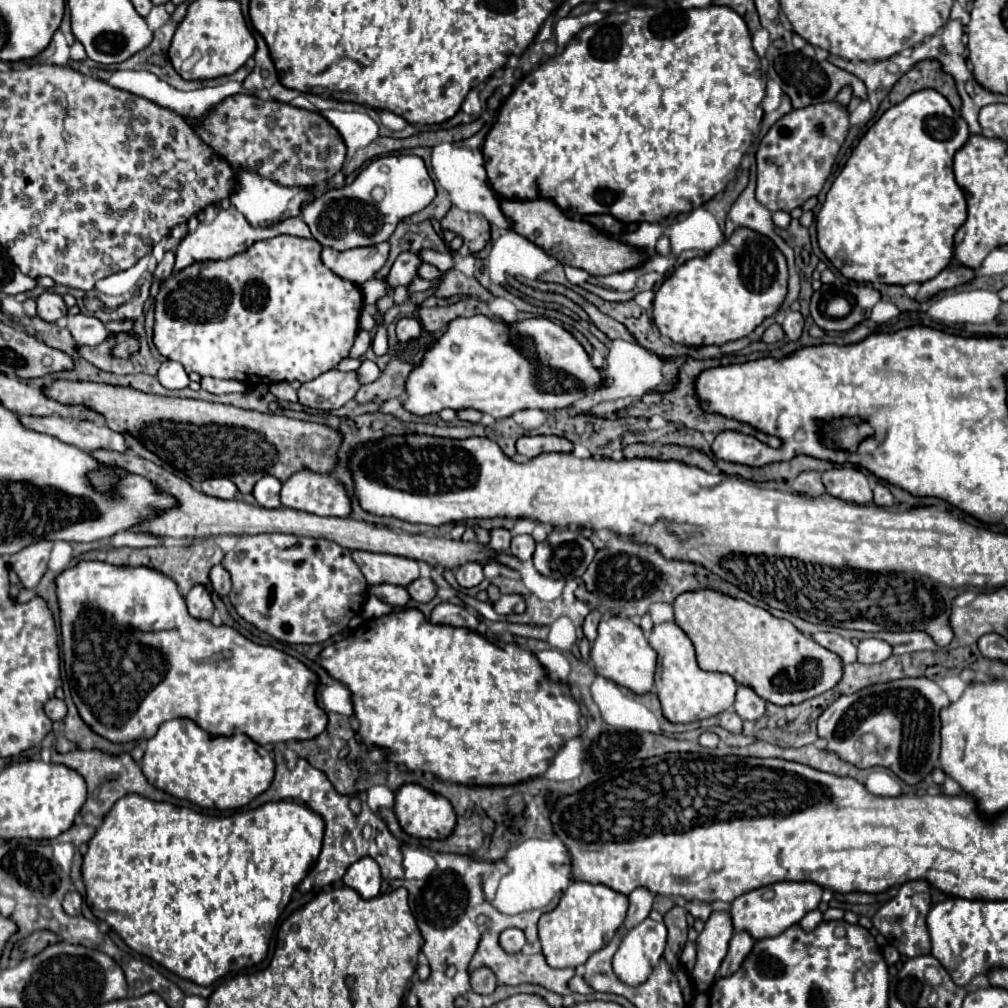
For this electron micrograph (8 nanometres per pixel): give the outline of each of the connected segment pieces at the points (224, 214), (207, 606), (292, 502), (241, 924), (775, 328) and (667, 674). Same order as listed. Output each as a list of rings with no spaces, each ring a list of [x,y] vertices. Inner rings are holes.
[[[233,206],[227,208],[227,210],[219,208],[219,212],[217,212],[217,216],[215,216],[215,220],[211,224],[199,224],[195,234],[189,234],[189,236],[185,236],[181,240],[181,244],[175,250],[177,262],[175,262],[173,272],[177,274],[187,266],[197,264],[197,262],[205,262],[205,260],[229,260],[235,254],[241,254],[247,248],[251,248],[255,242],[275,238],[281,232],[283,234],[291,234],[291,236],[311,238],[311,232],[309,232],[307,224],[301,218],[287,218],[287,220],[283,220],[279,224],[273,224],[273,228],[255,228],[255,226],[249,226],[249,222],[245,222],[245,218],[241,218],[241,214],[237,214],[237,210],[233,210]]]
[[[205,586],[191,588],[191,592],[187,594],[187,608],[189,608],[189,614],[197,620],[211,620],[215,608]]]
[[[309,470],[293,474],[281,490],[281,506],[317,514],[317,516],[349,516],[351,502],[345,488],[329,474],[313,474]]]
[[[137,794],[117,800],[89,840],[83,880],[91,912],[105,920],[123,942],[199,986],[257,966],[269,950],[269,938],[291,900],[295,886],[319,858],[323,820],[303,804],[269,802],[257,810],[207,816],[191,808],[153,802]]]
[[[773,324],[773,326],[769,326],[767,330],[765,330],[765,334],[763,334],[763,342],[767,342],[767,344],[773,344],[773,342],[779,342],[779,340],[783,340],[783,330],[781,330],[781,326],[779,324]]]
[[[673,622],[653,626],[649,634],[649,644],[657,652],[657,674],[655,692],[661,700],[663,716],[673,724],[687,724],[695,720],[705,720],[729,710],[735,704],[737,682],[723,672],[705,672],[697,666],[695,650],[689,636]]]

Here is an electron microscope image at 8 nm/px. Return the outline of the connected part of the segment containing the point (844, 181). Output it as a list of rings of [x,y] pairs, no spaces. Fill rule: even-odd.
[[[937,90],[911,94],[905,102],[883,112],[867,130],[817,214],[819,248],[845,278],[867,284],[921,284],[935,278],[951,262],[953,236],[967,218],[965,194],[953,178],[953,156],[965,146],[969,136],[967,122],[953,112],[947,98],[937,94]]]

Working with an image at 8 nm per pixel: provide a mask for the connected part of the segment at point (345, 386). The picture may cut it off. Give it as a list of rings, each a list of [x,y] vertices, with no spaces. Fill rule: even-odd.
[[[329,370],[311,382],[301,384],[299,404],[313,410],[333,410],[347,404],[361,388],[355,372]]]

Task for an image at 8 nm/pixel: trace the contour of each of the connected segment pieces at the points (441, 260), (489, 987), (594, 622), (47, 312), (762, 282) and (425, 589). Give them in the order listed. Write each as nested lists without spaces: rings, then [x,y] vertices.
[[[421,250],[421,258],[427,264],[437,266],[441,272],[453,270],[453,256],[451,254],[441,254],[441,252],[433,252],[433,250]]]
[[[479,968],[479,970],[473,970],[471,972],[471,988],[477,992],[477,994],[493,994],[495,988],[497,988],[497,980],[495,980],[495,974],[489,970],[489,968]]]
[[[591,612],[587,618],[585,618],[585,624],[583,624],[583,634],[589,642],[593,642],[597,638],[597,626],[599,626],[599,620],[601,620],[601,614],[599,612]]]
[[[43,292],[37,298],[37,314],[45,322],[57,322],[57,320],[67,316],[67,306],[59,294]]]
[[[739,228],[733,232],[731,238],[727,238],[721,246],[711,250],[705,258],[687,260],[683,266],[673,270],[669,280],[665,280],[655,294],[653,324],[657,326],[661,336],[669,338],[671,342],[687,346],[705,346],[705,344],[723,346],[725,342],[749,336],[765,318],[773,316],[781,308],[785,294],[787,294],[785,256],[777,250],[777,246],[769,238],[749,228]]]
[[[417,578],[407,590],[415,602],[431,602],[437,594],[437,584],[431,578]]]

